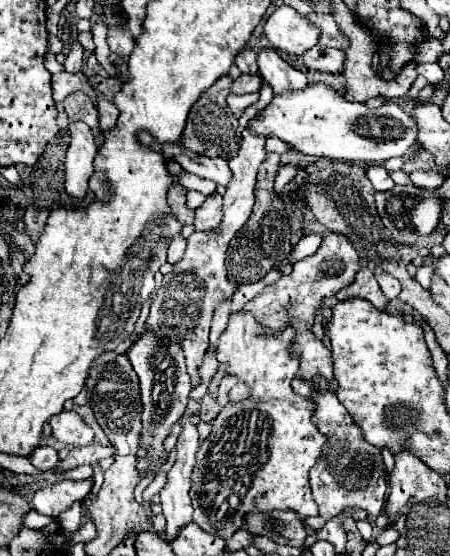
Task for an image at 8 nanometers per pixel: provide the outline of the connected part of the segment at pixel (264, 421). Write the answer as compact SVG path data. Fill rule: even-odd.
M238 311L230 315L228 327L222 333L216 349L218 363L226 363L226 375L236 375L238 381L250 387L250 397L242 403L228 403L212 423L210 435L200 443L196 455L196 469L192 471L192 507L194 507L194 523L206 533L214 533L222 539L234 535L244 523L244 517L254 511L272 513L276 509L294 511L300 517L318 515L318 507L312 499L312 491L308 485L308 471L318 461L322 445L328 441L316 425L310 421L314 413L314 405L292 391L290 381L298 371L298 357L290 355L290 347L294 343L294 329L286 327L284 331L272 335L270 329L256 323L252 313Z

